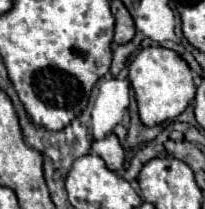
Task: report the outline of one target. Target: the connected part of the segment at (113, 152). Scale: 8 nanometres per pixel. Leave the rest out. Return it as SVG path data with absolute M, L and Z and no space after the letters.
M109 134L103 140L93 140L91 152L101 156L109 170L113 170L113 172L121 172L123 170L125 152L123 152L123 146L119 144L119 138L115 134Z

